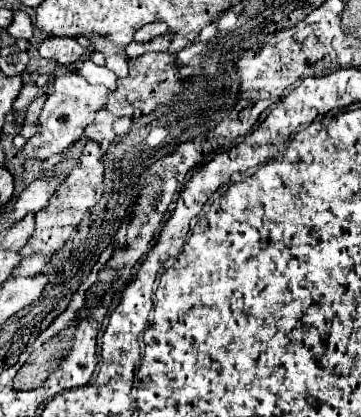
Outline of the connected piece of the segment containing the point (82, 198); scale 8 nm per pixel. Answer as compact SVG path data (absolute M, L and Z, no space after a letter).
M87 142L87 146L81 152L79 162L71 170L69 178L53 194L53 198L49 200L49 206L35 214L37 230L35 230L33 238L27 242L27 246L21 250L21 256L29 256L29 254L35 254L35 252L43 252L43 254L53 256L61 246L65 246L65 242L71 238L71 232L81 222L83 214L101 200L101 196L103 196L103 176L105 176L103 172L105 172L105 164L103 164L101 148L91 146L91 142Z

